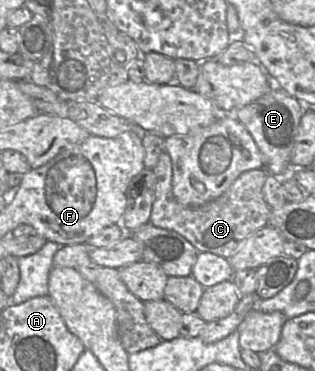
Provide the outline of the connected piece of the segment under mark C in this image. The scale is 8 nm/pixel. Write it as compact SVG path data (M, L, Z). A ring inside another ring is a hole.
M167 152L161 153L152 170L155 188L150 223L155 227L179 233L198 252L209 252L229 259L252 233L268 225L272 209L262 192L268 176L264 168L243 172L221 196L196 207L184 206L174 197L172 163Z

